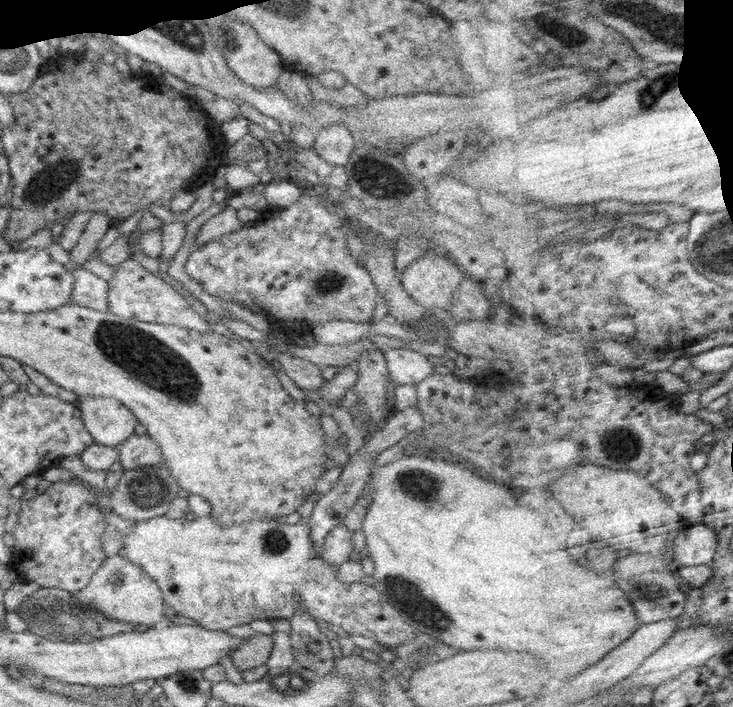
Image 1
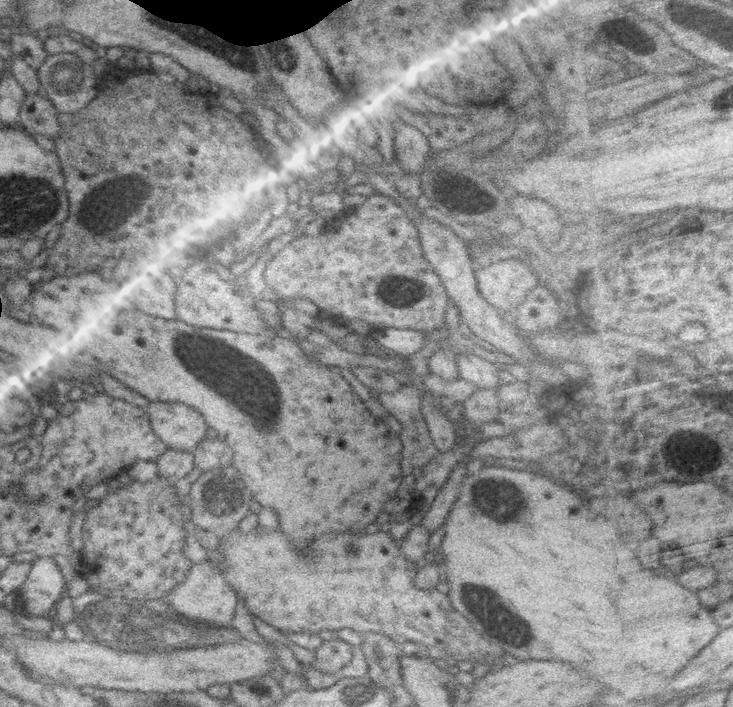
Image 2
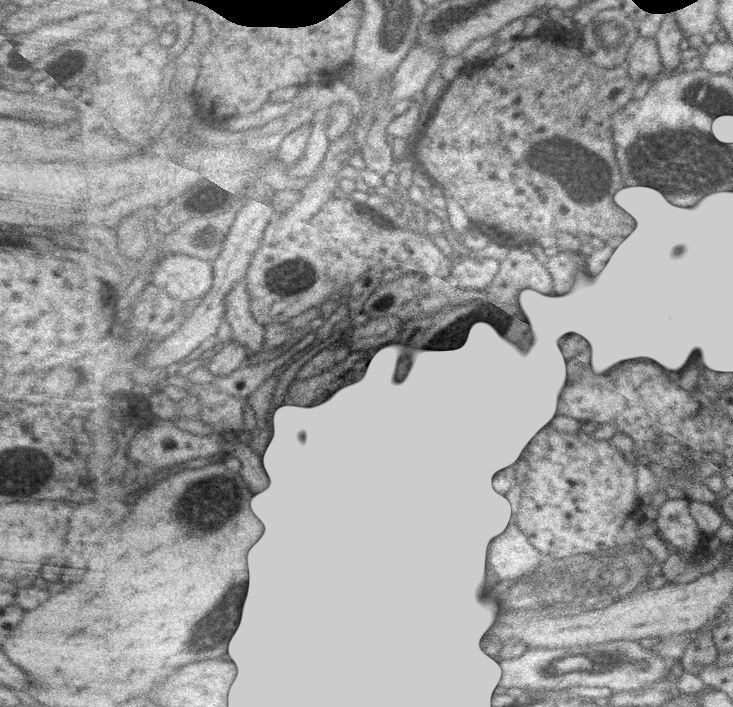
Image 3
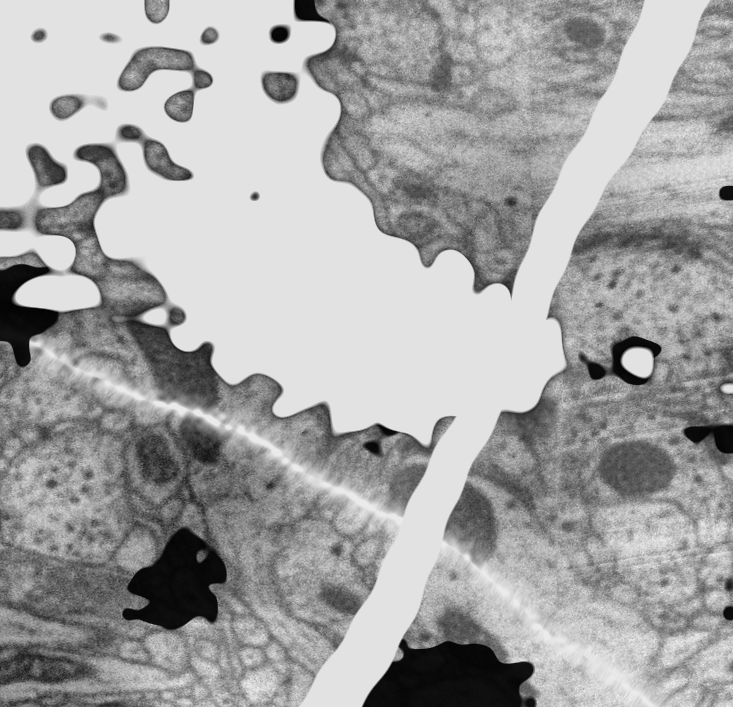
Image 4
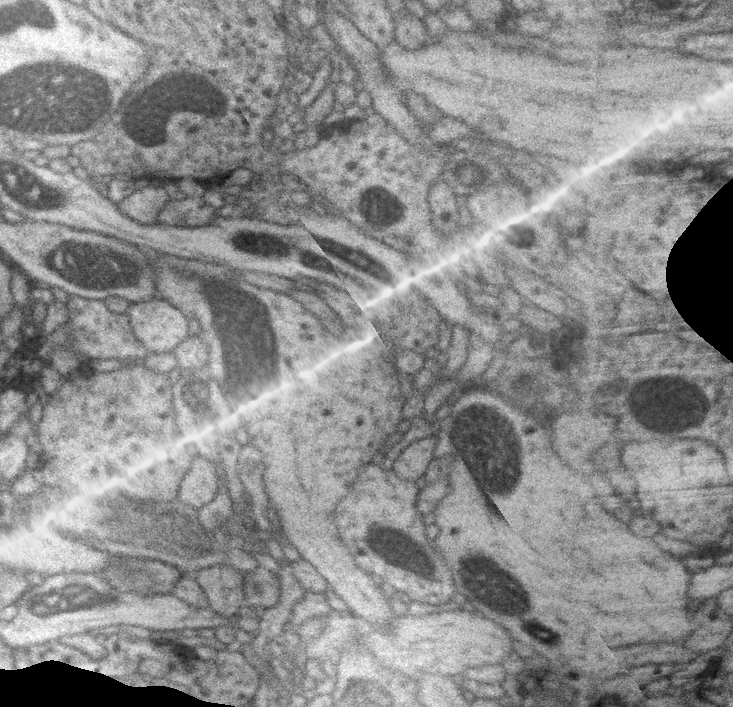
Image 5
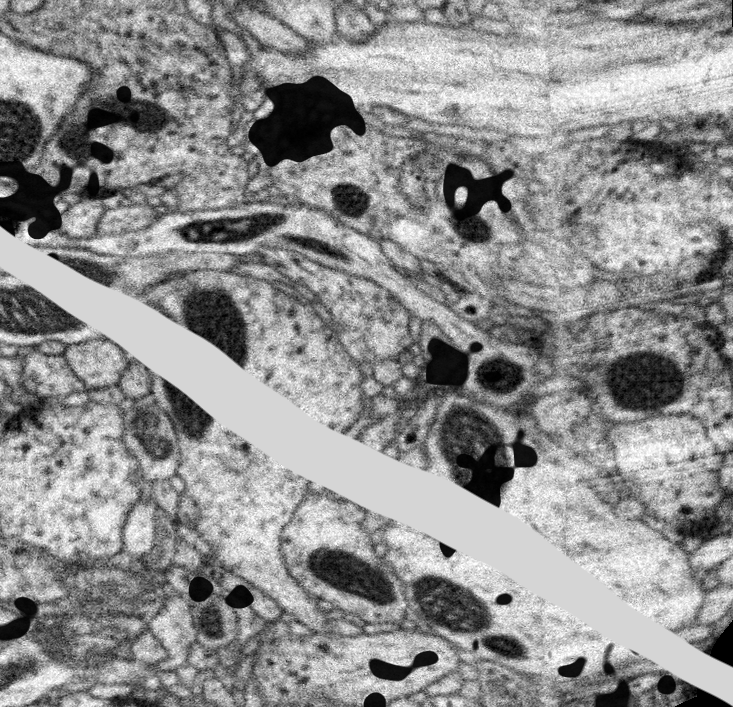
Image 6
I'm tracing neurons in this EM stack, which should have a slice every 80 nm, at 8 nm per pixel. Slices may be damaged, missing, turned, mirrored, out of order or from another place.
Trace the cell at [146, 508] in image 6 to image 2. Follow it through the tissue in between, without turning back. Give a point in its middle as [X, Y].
[204, 597]

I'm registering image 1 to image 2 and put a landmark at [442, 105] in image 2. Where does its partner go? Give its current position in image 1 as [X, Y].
[369, 97]

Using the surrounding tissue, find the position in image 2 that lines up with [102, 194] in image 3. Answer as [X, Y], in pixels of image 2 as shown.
[576, 187]

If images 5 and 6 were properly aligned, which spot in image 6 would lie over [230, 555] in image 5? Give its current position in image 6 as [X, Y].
[179, 599]

